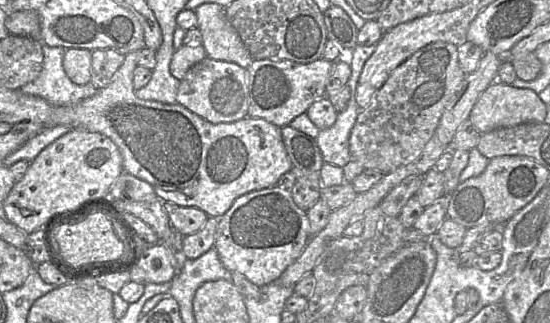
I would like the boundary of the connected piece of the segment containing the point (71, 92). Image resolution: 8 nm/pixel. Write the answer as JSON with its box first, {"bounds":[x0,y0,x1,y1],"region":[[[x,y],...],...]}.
{"bounds":[20,44,97,106],"region":[[[43,44],[43,69],[32,82],[20,89],[27,94],[38,96],[54,106],[74,105],[97,93],[91,84],[77,85],[67,76],[63,68],[65,50]]]}

